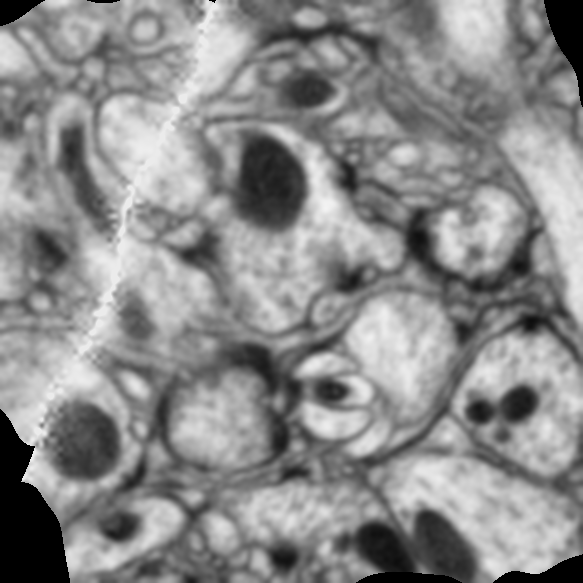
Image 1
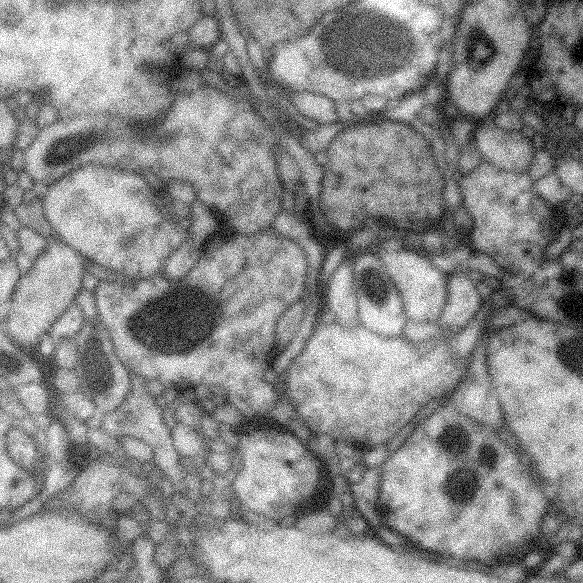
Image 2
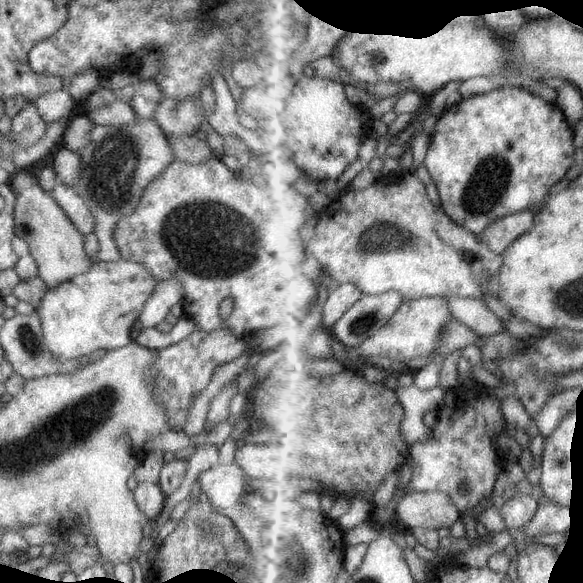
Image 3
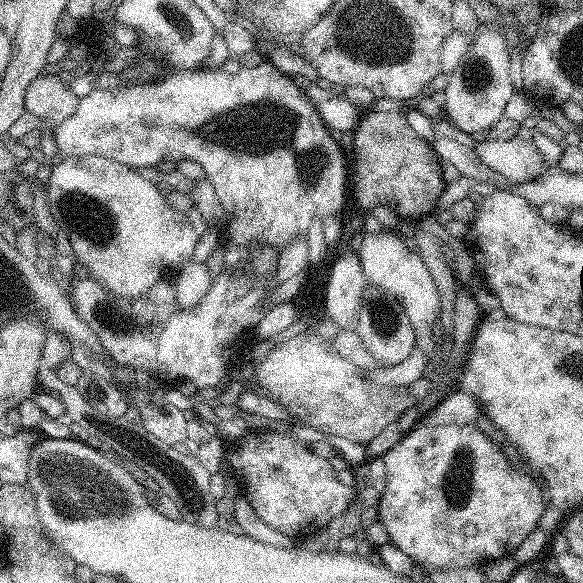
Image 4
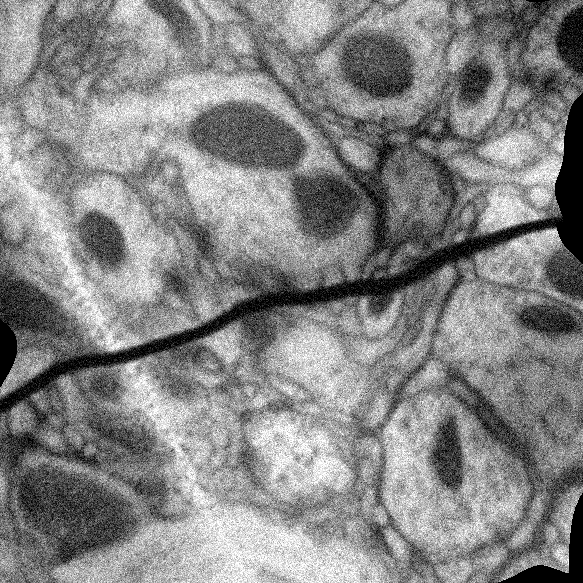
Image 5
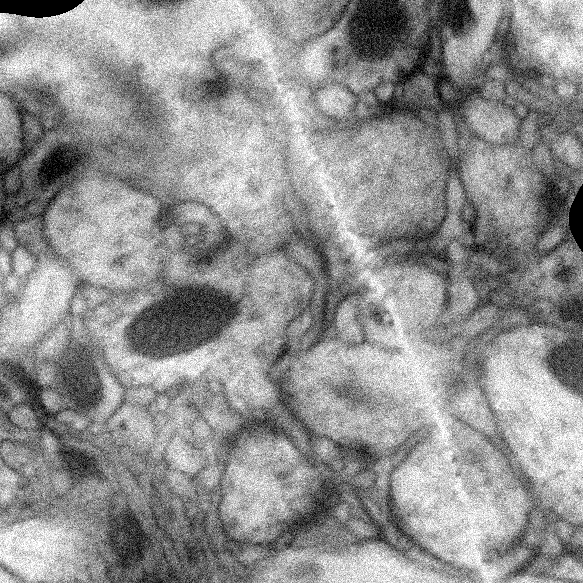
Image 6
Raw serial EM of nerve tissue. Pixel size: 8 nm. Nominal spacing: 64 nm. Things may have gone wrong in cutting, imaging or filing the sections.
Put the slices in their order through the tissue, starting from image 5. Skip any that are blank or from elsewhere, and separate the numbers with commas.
5, 4, 1, 2, 6, 3

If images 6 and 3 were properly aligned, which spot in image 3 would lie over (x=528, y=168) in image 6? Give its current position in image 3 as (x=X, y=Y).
(x=478, y=481)

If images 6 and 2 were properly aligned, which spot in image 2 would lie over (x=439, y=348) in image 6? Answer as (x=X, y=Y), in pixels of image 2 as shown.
(x=447, y=344)

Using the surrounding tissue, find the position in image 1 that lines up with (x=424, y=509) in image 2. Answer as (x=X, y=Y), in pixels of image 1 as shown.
(x=532, y=362)

